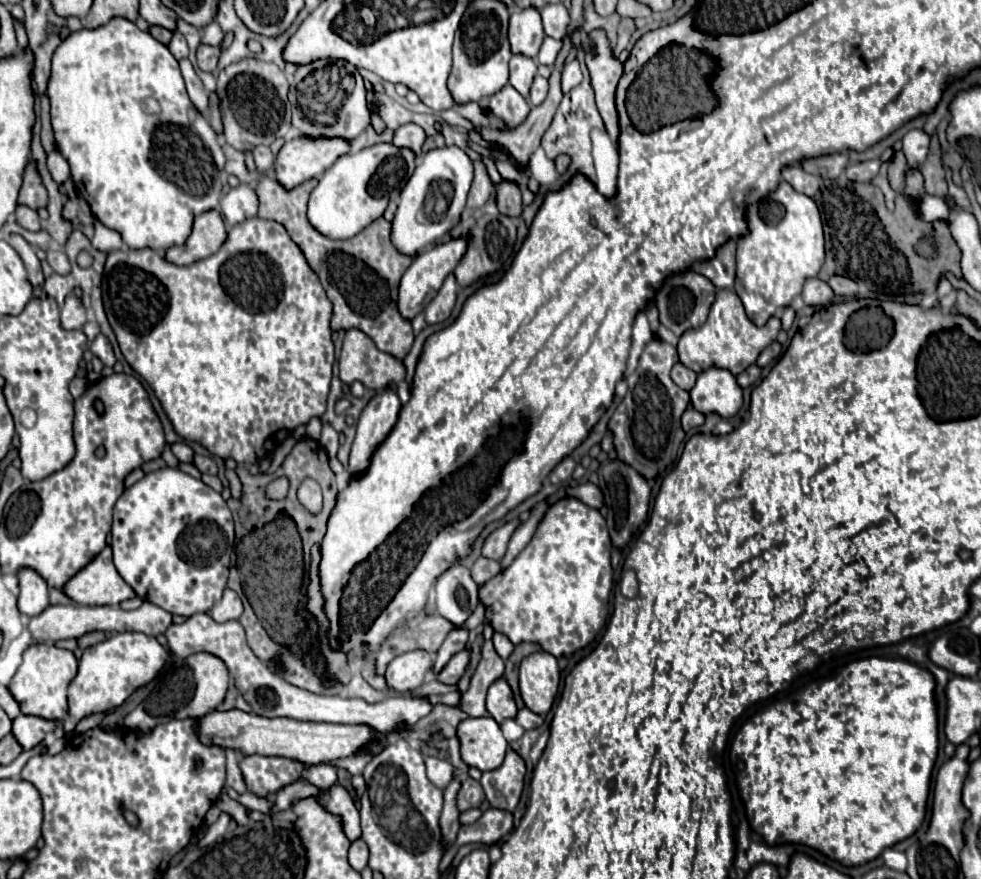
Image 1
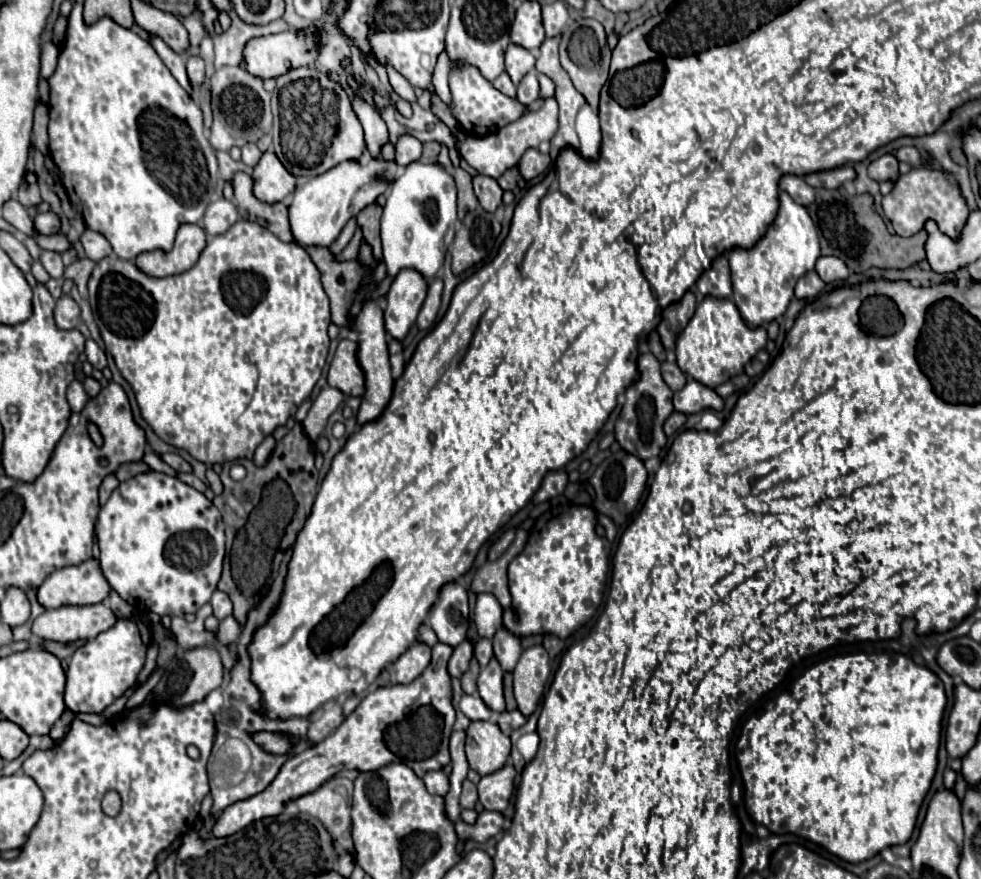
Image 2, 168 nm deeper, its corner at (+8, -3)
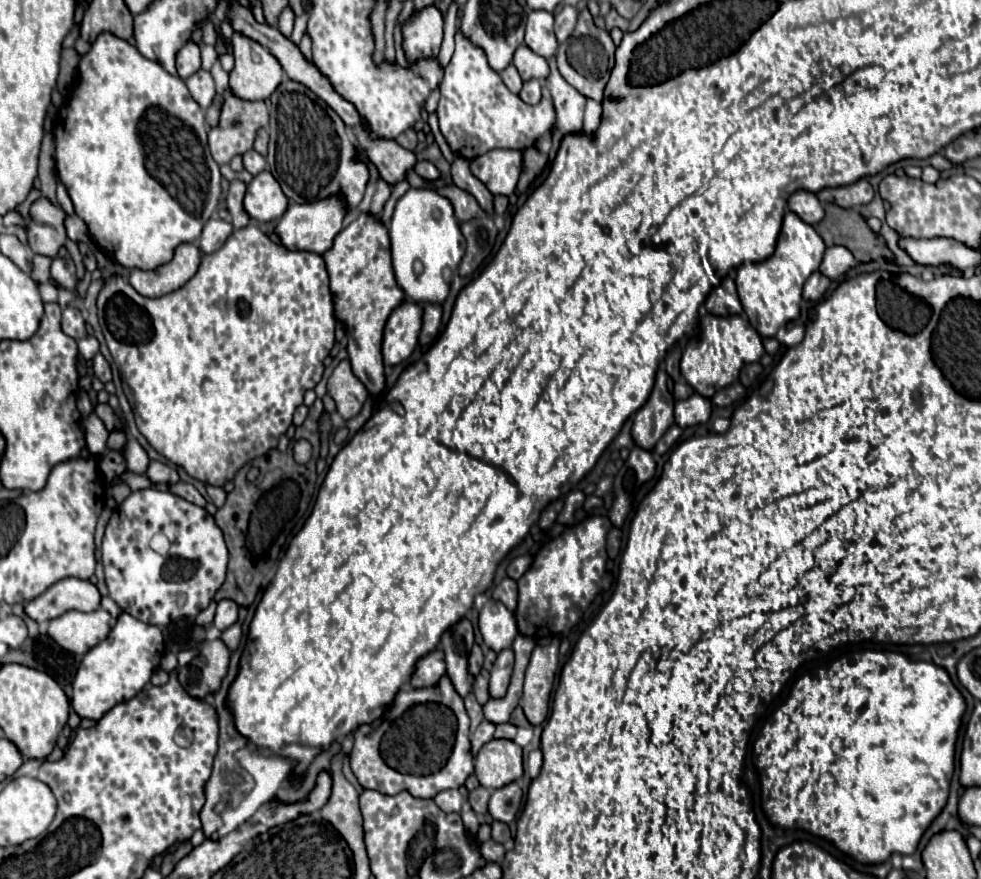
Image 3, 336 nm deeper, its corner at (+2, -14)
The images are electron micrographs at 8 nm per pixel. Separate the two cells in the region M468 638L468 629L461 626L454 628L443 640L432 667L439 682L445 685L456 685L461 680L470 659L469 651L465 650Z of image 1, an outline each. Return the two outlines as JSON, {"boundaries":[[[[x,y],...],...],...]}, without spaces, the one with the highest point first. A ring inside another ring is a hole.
{"boundaries":[[[[464,626],[454,628],[449,632],[449,635],[443,640],[443,645],[438,649],[436,658],[434,658],[434,665],[432,667],[434,674],[439,674],[453,655],[465,650],[468,638],[469,631]]],[[[468,650],[459,651],[459,653],[453,655],[439,674],[436,674],[436,679],[445,685],[456,685],[461,680],[467,664],[469,664],[469,656]]]]}

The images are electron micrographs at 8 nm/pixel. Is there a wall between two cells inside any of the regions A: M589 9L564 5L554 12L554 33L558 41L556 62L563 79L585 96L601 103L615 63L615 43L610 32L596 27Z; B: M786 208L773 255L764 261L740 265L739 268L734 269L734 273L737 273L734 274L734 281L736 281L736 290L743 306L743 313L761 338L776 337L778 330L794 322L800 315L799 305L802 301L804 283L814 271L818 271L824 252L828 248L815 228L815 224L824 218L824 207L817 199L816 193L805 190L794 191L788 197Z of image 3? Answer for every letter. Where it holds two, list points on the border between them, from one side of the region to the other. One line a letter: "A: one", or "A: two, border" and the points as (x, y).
A: two, border (579, 9), (574, 29), (567, 38), (558, 44)
B: two, border (787, 209), (792, 210), (814, 226)

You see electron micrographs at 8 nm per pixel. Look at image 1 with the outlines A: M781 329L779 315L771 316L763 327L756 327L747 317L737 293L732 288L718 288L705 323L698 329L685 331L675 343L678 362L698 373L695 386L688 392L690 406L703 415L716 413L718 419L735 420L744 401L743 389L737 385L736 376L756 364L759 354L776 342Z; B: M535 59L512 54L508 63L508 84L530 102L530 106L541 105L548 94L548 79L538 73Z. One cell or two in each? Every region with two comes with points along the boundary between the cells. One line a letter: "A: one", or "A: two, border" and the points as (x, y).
A: two, border (698, 373), (713, 365), (726, 368), (735, 376)
B: two, border (538, 73), (533, 77), (530, 85), (529, 100)

